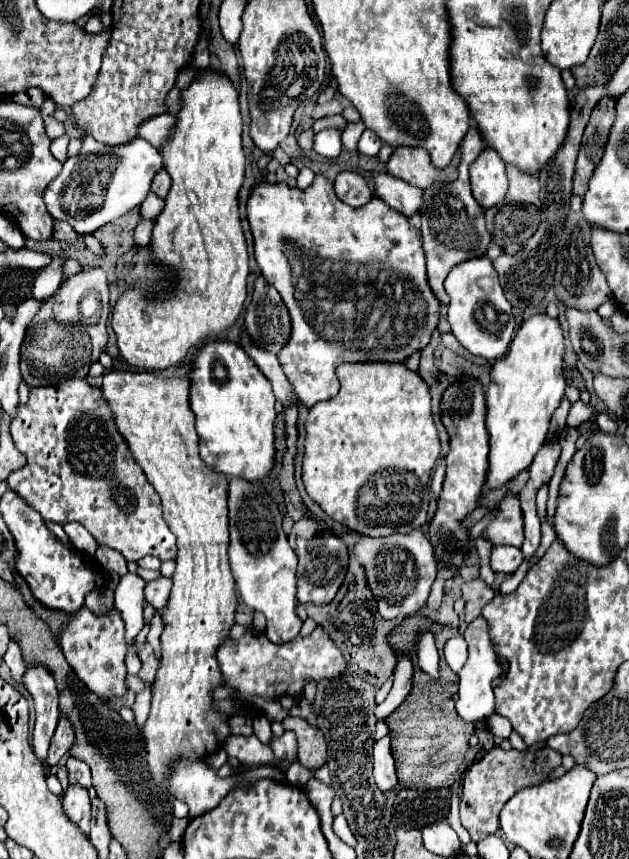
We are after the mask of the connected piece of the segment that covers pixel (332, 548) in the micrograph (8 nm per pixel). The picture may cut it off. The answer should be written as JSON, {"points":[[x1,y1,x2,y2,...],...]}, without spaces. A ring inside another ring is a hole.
{"points":[[302,517,294,523,292,531,288,533,290,547,298,555,298,583,296,583,296,597,300,603,314,603,314,605,326,605,334,599,338,593,346,571,348,571,348,547,346,543,332,533,332,529,312,517]]}

